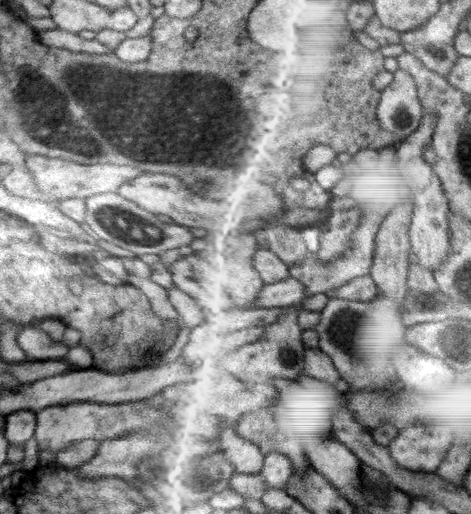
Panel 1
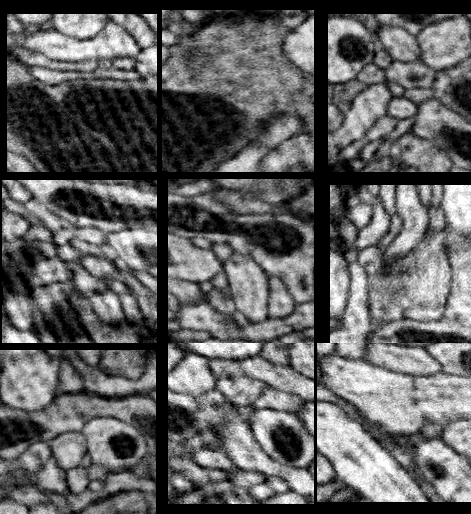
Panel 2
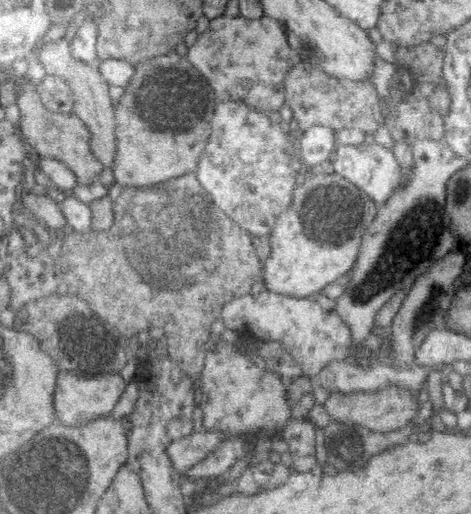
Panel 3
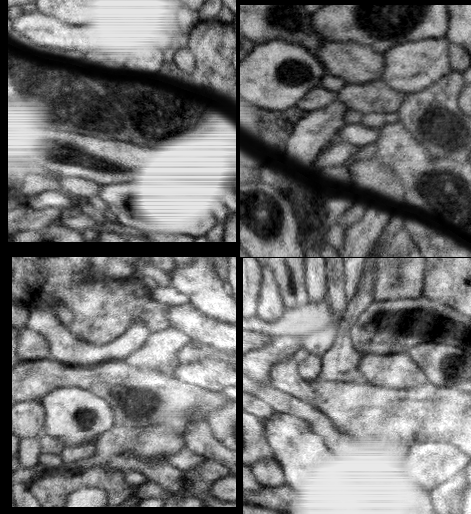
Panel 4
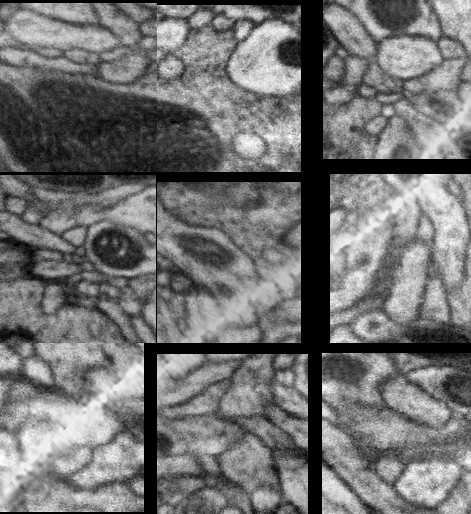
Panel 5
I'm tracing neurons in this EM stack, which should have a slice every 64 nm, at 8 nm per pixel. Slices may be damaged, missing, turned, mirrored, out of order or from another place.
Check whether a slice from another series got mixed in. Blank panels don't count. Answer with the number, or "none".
3

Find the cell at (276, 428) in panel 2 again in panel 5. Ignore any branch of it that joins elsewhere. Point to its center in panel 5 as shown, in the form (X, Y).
(251, 462)

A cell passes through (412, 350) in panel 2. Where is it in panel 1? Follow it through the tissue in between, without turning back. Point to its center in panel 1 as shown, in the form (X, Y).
(419, 371)

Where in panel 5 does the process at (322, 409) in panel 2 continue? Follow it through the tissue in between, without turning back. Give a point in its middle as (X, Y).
(301, 484)

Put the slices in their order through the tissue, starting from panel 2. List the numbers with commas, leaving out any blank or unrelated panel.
2, 4, 5, 1

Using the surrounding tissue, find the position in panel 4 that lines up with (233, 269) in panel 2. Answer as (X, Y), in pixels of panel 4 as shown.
(226, 226)

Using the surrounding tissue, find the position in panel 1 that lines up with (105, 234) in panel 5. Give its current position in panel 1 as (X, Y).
(106, 211)

